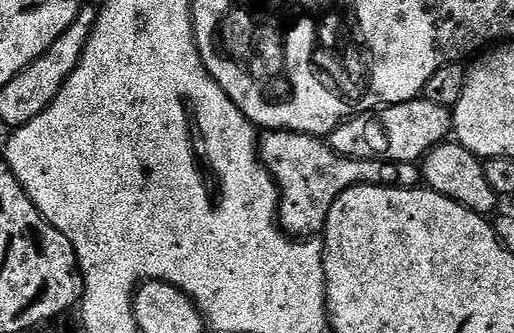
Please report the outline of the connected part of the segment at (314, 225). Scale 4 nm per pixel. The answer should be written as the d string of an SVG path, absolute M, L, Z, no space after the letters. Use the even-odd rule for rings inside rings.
M266 131L258 141L258 155L269 169L278 187L278 222L287 235L305 241L325 232L328 209L350 187L363 183L386 185L393 181L400 187L420 183L418 163L384 163L377 159L346 159L330 147L329 142L295 131Z

